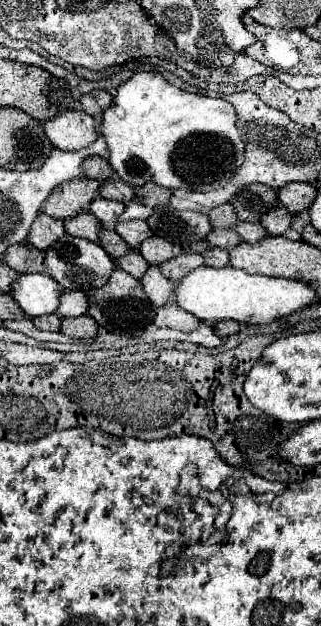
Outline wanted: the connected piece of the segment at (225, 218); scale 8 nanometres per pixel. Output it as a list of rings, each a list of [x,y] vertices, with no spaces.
[[[224,203],[224,205],[218,205],[210,211],[210,223],[214,229],[220,229],[220,227],[228,227],[228,229],[234,229],[238,225],[238,217],[236,217],[236,211],[230,203]]]

